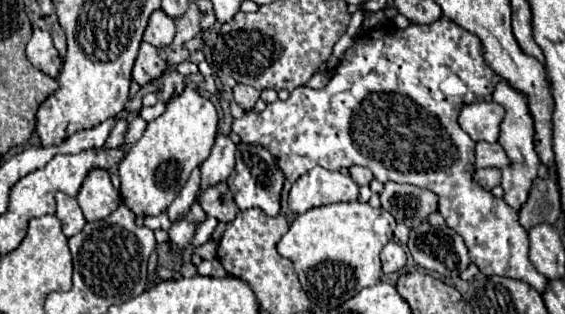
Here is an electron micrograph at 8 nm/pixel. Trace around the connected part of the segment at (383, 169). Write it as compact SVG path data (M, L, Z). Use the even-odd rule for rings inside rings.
M440 18L432 26L410 24L404 30L396 28L396 32L378 28L368 36L358 38L356 44L344 52L344 60L324 88L310 90L298 86L292 90L286 102L276 100L266 104L264 112L260 114L248 110L244 118L234 120L232 130L242 138L242 142L256 142L268 148L276 156L278 166L288 182L296 182L314 166L340 170L358 164L370 168L374 178L382 184L388 180L408 182L434 192L438 196L438 212L442 214L446 226L464 238L470 260L480 268L482 274L516 278L528 282L538 292L544 292L546 276L538 274L528 258L528 232L520 228L516 212L502 198L492 196L474 182L476 144L456 122L464 104L484 100L484 96L494 92L498 82L500 78L482 58L480 40L448 18ZM450 74L456 74L464 82L468 92L462 98L448 98L440 90L440 82Z

